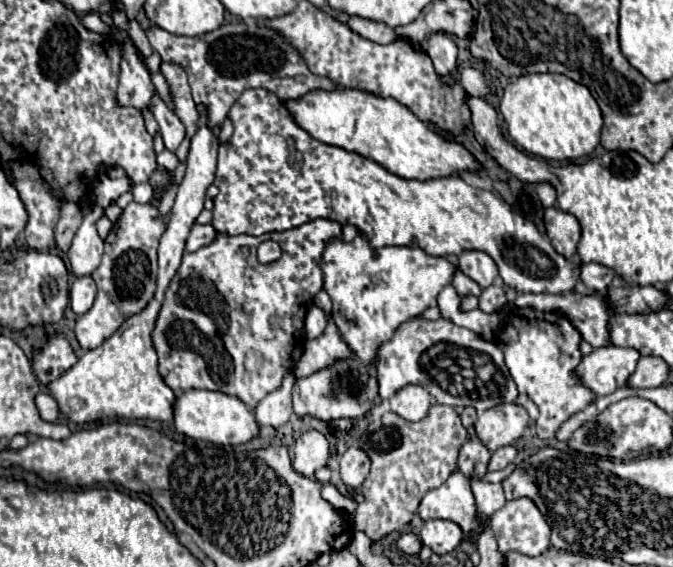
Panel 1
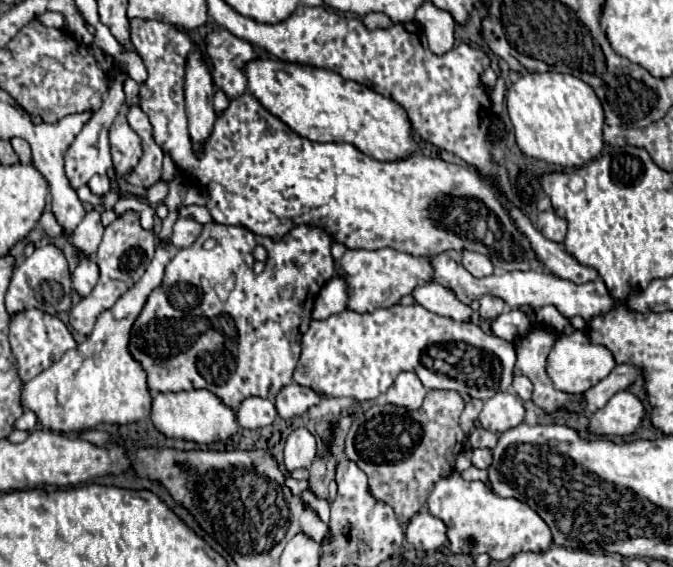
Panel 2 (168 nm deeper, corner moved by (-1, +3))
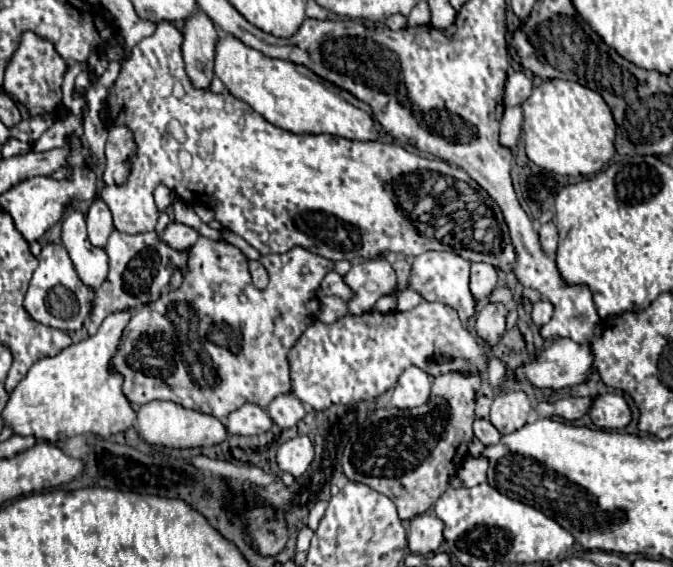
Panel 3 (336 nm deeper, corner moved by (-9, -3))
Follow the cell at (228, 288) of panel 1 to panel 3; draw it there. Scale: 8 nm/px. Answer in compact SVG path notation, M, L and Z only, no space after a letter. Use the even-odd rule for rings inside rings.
M201 237L189 251L187 251L187 267L185 267L185 273L183 273L183 283L177 287L177 289L169 289L169 293L161 295L157 301L153 303L147 303L147 305L141 305L135 309L135 317L131 317L129 325L125 327L123 331L123 337L121 337L121 343L119 343L119 351L115 353L115 371L119 371L123 377L125 377L125 383L123 383L123 391L127 395L127 399L131 399L133 405L145 405L149 401L175 401L183 407L189 407L189 409L195 409L195 411L203 411L203 413L209 413L209 415L215 415L217 419L225 419L229 413L233 413L235 409L243 407L245 403L255 403L259 407L267 407L277 395L283 395L283 393L291 393L293 387L291 387L291 375L289 375L289 351L291 347L301 339L303 331L317 321L317 311L319 311L319 303L317 303L317 291L321 287L321 281L323 277L333 271L333 261L331 259L325 259L317 253L311 253L307 251L305 247L293 247L291 251L287 253L275 253L275 255L265 255L263 257L263 265L265 269L269 271L269 285L267 289L255 289L253 281L251 281L251 273L249 273L249 259L243 255L241 249L237 249L235 245L227 243L227 241L221 241L221 239L209 239L209 237Z

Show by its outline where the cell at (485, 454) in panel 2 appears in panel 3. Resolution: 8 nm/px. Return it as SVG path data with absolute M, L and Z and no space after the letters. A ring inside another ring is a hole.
M485 457L467 459L463 463L463 467L459 469L459 477L461 477L463 485L473 487L479 483L485 483L487 481L487 467L489 467L489 459L485 459Z

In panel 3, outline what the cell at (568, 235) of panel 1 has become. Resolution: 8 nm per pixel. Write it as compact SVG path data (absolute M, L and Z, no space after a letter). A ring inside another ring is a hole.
M553 221L541 225L541 229L539 229L539 239L541 239L543 251L545 251L549 257L555 257L557 243L559 243L559 231L557 231L557 227L555 227Z

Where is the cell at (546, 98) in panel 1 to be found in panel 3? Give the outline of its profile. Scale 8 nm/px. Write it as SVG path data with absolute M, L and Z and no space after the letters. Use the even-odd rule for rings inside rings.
M543 81L521 105L527 157L557 175L593 175L615 155L615 121L603 97L575 81Z

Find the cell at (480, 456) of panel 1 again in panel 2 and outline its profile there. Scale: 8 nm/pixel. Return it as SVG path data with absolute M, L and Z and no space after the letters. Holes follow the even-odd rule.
M475 427L471 431L471 437L469 437L469 443L471 443L471 449L477 449L477 447L489 447L493 449L497 445L497 435L489 429L483 429L483 427Z

